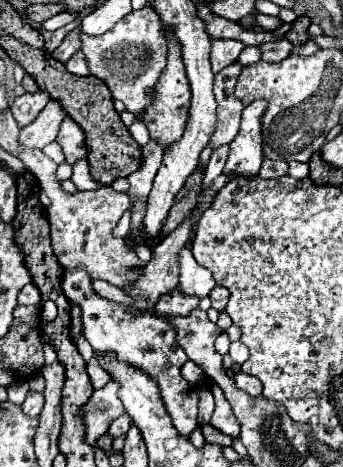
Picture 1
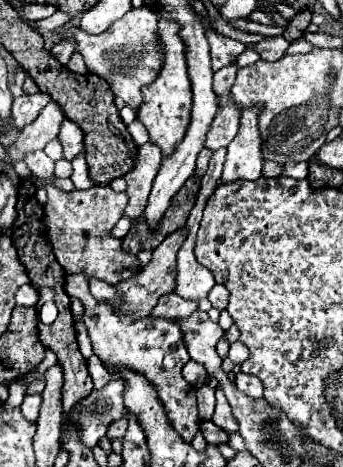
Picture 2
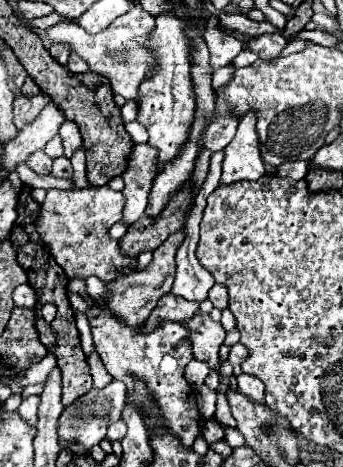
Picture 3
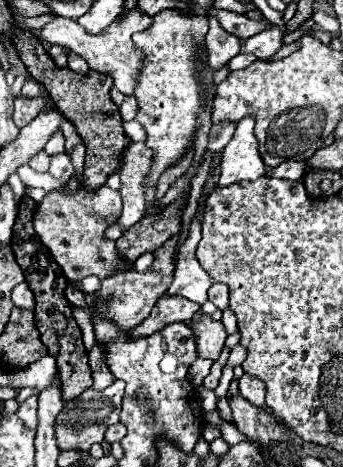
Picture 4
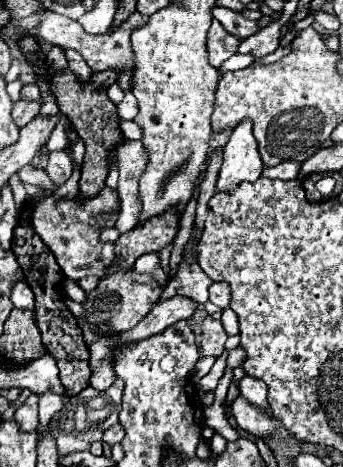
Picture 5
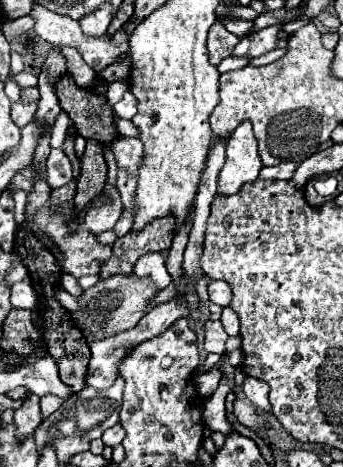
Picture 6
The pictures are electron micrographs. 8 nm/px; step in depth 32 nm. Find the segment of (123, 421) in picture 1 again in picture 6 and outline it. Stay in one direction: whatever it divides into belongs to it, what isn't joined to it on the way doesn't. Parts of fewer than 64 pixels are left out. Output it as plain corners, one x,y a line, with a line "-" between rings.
116,424
116,426
108,428
108,430
102,434
102,442
104,442
106,446
118,446
118,444
124,440
124,436
126,436
124,428
122,428
120,424

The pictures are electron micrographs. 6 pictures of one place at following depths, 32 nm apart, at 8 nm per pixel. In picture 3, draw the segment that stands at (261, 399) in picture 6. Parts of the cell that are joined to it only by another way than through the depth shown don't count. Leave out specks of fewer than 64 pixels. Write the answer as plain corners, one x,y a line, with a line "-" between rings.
240,374
238,376
238,390
252,402
262,404
264,402
264,384
250,374

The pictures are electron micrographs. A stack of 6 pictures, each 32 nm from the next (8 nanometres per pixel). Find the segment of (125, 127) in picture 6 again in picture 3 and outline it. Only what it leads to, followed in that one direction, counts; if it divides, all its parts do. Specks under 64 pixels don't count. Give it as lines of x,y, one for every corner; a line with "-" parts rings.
134,120
134,122
128,122
128,124
124,124
124,126
126,126
126,132
130,134
130,138
132,138
136,144
148,140
148,132
146,132
146,128
144,128
142,124
138,124
136,120

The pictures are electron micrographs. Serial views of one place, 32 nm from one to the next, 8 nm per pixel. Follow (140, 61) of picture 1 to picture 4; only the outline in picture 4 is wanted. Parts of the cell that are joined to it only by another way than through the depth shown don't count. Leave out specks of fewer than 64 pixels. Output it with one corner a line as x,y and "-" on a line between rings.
136,8
136,10
128,12
126,16
122,16
120,20
112,22
104,32
92,36
76,20
68,20
64,16
52,16
52,20
40,28
40,38
50,42
50,44
58,44
58,46
64,46
68,50
74,50
76,54
80,54
88,62
90,70
112,74
114,86
120,92
132,94
134,86
136,86
136,72
140,72
140,50
134,48
132,34
148,28
150,20
152,18
148,14
144,14

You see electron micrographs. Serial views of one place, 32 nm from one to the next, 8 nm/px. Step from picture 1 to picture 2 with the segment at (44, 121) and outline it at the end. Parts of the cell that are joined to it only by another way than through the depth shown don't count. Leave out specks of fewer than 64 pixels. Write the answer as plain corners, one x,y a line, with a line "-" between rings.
54,102
46,104
46,108
40,112
40,116
18,132
16,142
6,150
8,156
14,162
18,162
18,160
24,160
24,156
28,152
44,148
50,140
54,140
58,136
62,120
64,120
64,112
60,110
60,106

